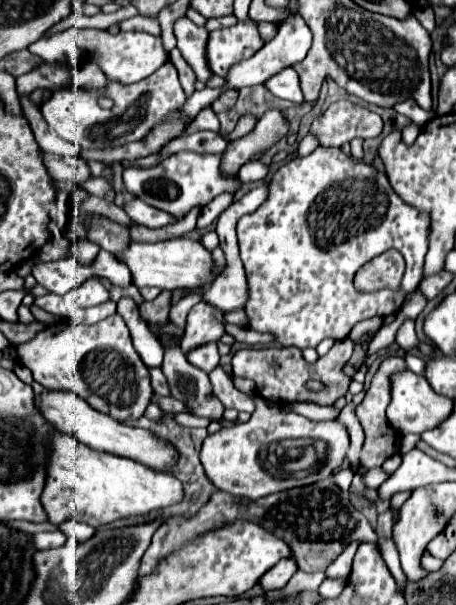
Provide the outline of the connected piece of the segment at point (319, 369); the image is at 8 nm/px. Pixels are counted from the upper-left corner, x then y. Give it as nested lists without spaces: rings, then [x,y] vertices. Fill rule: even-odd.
[[[343,339],[337,341],[325,357],[319,357],[315,363],[307,363],[301,357],[301,351],[295,347],[269,347],[269,349],[241,349],[233,355],[233,373],[239,377],[249,377],[255,381],[255,391],[259,397],[269,399],[273,403],[293,403],[293,401],[309,401],[317,405],[333,405],[339,397],[343,397],[349,389],[351,379],[343,373],[345,363],[353,353],[353,341]],[[307,381],[319,381],[323,385],[321,391],[307,389]]]

